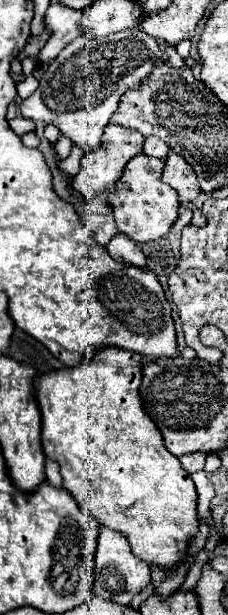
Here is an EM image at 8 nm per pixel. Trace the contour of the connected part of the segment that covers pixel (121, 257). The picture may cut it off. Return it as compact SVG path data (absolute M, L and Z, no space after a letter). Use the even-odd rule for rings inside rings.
M117 234L109 246L107 246L109 254L117 260L117 262L125 262L125 264L131 264L131 266L137 266L137 268L145 268L147 264L147 258L143 254L143 250L133 242L129 240L127 236L121 236Z

